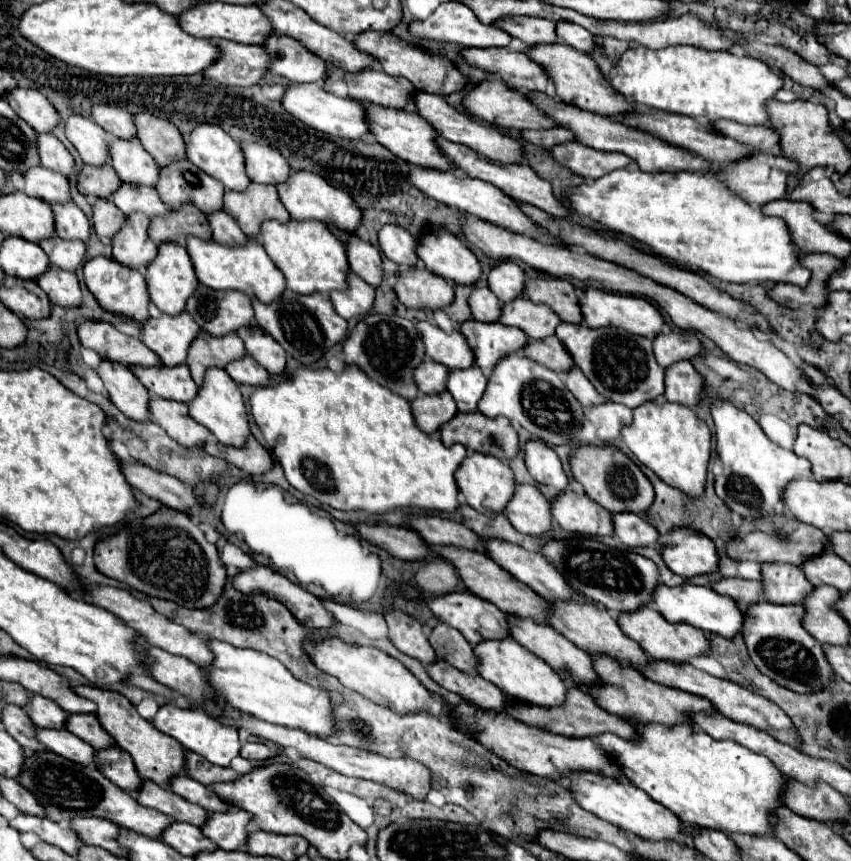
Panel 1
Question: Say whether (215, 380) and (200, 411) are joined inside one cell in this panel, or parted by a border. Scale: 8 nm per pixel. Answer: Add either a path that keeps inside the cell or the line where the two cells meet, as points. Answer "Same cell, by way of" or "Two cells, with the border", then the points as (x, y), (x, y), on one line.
Same cell, by way of (209, 388)

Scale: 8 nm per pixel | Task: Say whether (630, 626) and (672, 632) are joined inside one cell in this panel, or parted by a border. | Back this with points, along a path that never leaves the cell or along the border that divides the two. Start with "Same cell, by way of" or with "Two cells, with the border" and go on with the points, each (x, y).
Same cell, by way of (634, 624)

